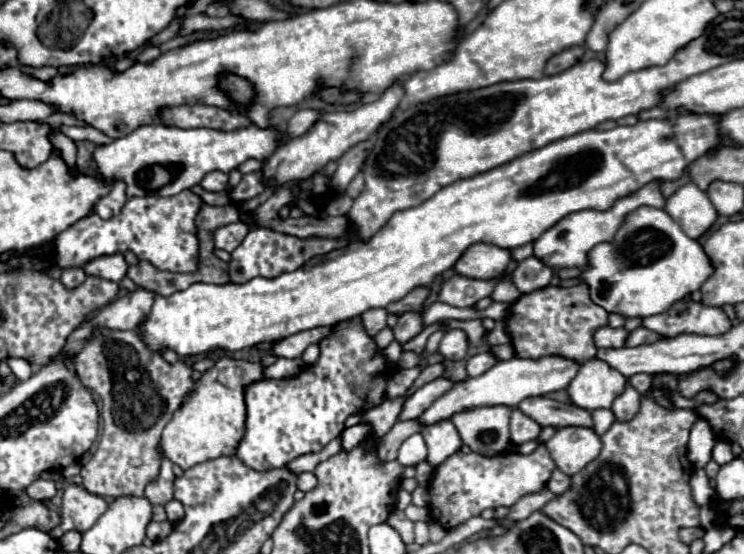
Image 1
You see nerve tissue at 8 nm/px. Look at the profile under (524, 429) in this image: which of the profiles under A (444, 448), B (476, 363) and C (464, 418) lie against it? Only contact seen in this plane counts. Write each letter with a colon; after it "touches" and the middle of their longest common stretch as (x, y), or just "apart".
A: apart
B: apart
C: touches (508, 428)

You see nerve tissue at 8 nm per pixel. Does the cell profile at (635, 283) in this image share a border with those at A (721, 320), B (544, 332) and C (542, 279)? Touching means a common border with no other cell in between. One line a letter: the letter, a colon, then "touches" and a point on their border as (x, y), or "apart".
A: touches (666, 308)
B: touches (593, 300)
C: apart

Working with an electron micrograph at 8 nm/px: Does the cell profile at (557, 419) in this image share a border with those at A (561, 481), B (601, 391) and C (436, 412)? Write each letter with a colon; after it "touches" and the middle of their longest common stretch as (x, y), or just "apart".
A: apart
B: touches (581, 407)
C: touches (529, 396)

